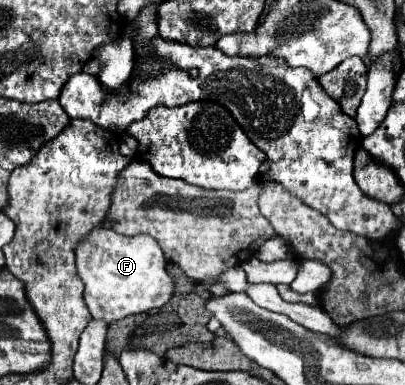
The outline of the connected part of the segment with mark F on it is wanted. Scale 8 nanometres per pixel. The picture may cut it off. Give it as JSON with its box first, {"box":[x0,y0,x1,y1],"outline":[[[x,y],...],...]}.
{"box":[75,226,173,324],"outline":[[[103,226],[95,228],[87,236],[83,236],[83,240],[79,242],[77,252],[75,252],[75,264],[77,264],[77,274],[79,274],[81,282],[85,284],[87,308],[89,308],[93,320],[103,320],[105,324],[117,322],[131,314],[161,308],[169,302],[169,298],[173,294],[173,280],[165,270],[167,262],[163,258],[163,252],[159,250],[159,244],[155,242],[155,238],[151,238],[147,234],[123,236],[111,228],[103,228]]]}

